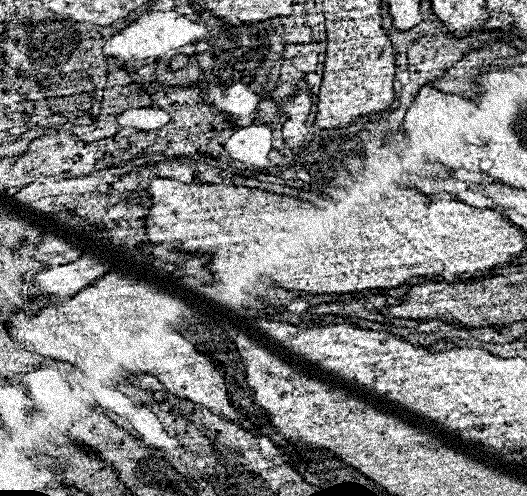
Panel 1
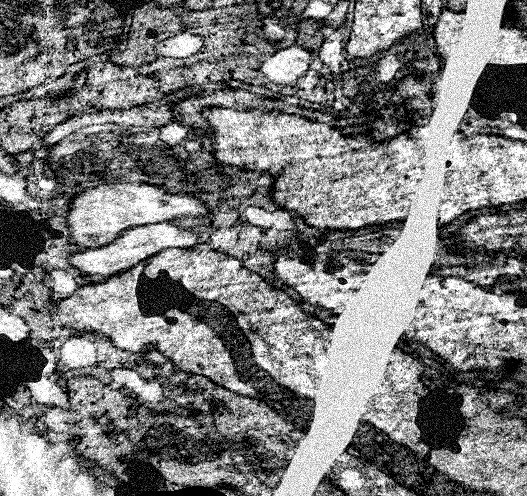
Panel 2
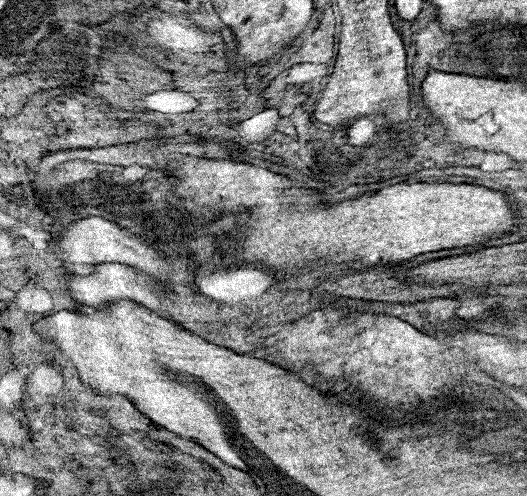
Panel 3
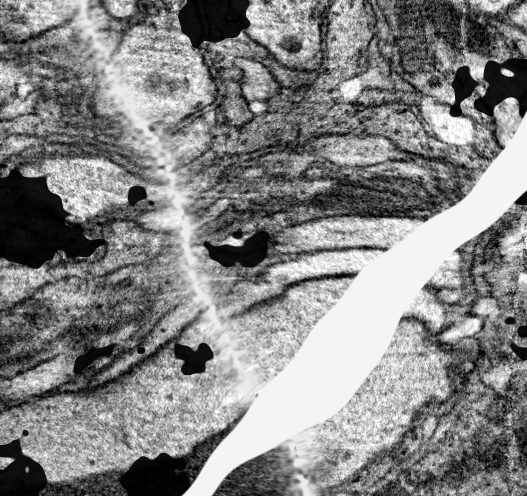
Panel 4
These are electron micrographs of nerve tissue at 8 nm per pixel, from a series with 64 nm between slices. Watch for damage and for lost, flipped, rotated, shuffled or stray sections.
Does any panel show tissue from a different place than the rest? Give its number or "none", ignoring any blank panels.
none

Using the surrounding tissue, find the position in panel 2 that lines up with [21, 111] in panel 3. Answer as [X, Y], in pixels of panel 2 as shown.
[61, 80]

